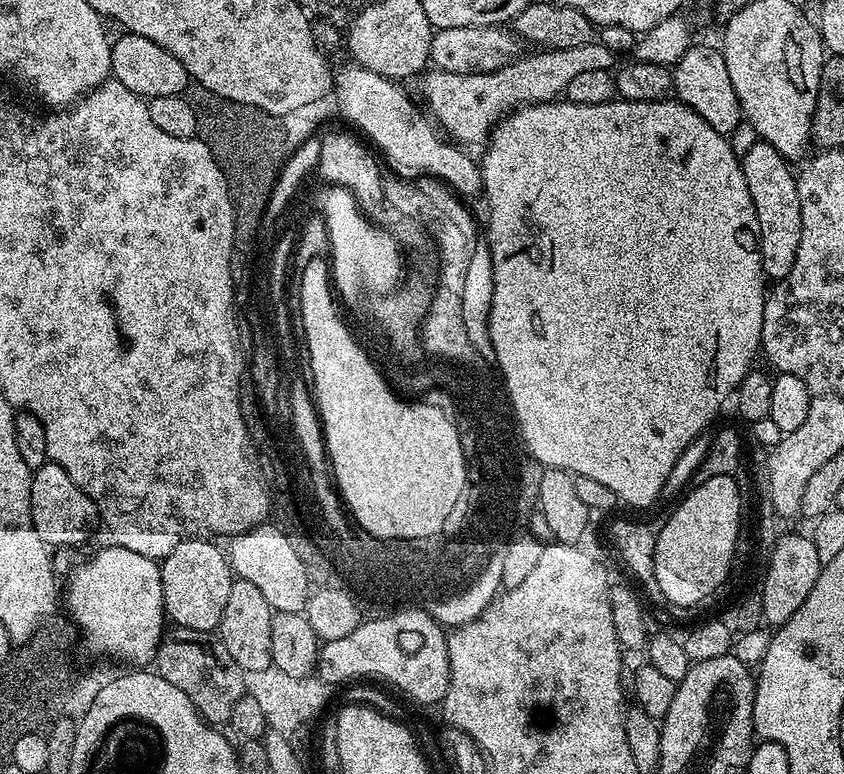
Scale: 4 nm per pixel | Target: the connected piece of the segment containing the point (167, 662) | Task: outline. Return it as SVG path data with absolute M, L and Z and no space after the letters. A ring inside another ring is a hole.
M200 638L168 639L161 639L160 645L156 647L155 671L166 678L166 682L174 682L174 686L178 686L178 690L190 698L202 719L213 726L227 725L234 710L234 702L246 695L246 673L240 669L238 662L234 662L234 658L230 658L230 654L226 654L223 644L219 642L203 644Z

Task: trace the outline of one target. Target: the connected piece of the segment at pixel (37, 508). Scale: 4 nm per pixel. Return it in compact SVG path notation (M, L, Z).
M46 463L35 469L30 486L30 514L34 522L34 530L38 530L38 538L42 542L56 548L68 548L71 544L84 544L98 528L96 503L70 479L70 474L62 470L62 466Z

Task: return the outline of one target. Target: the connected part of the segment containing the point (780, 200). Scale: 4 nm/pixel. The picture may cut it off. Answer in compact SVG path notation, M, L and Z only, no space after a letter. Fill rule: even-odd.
M757 142L741 159L746 174L746 186L750 186L750 198L754 202L754 214L760 231L760 261L765 277L775 282L786 278L798 258L798 242L802 242L802 206L798 198L797 173L791 172L789 161L774 146Z

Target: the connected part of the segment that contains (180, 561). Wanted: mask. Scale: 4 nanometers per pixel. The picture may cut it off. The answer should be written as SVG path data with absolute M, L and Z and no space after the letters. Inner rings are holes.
M201 538L199 540L183 540L178 542L178 546L174 546L174 550L170 550L170 554L164 557L162 563L160 564L160 577L162 578L162 598L164 599L164 611L166 613L167 619L172 620L180 628L189 628L189 633L192 634L204 634L200 632L212 632L215 633L219 629L220 623L222 623L222 614L226 611L226 602L230 595L230 586L232 585L234 579L234 573L232 570L232 565L226 555L225 549L223 547L219 548L219 543L213 542L208 538Z

